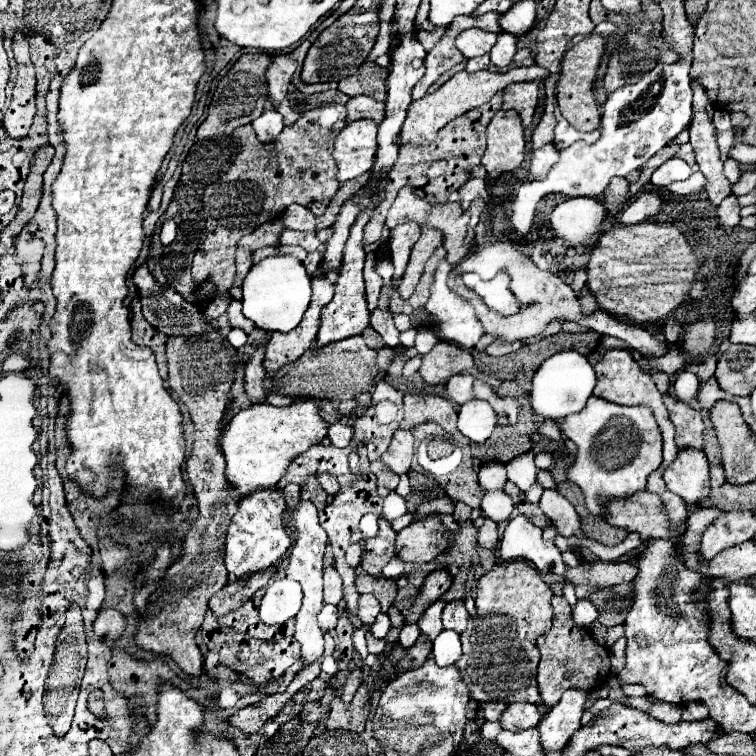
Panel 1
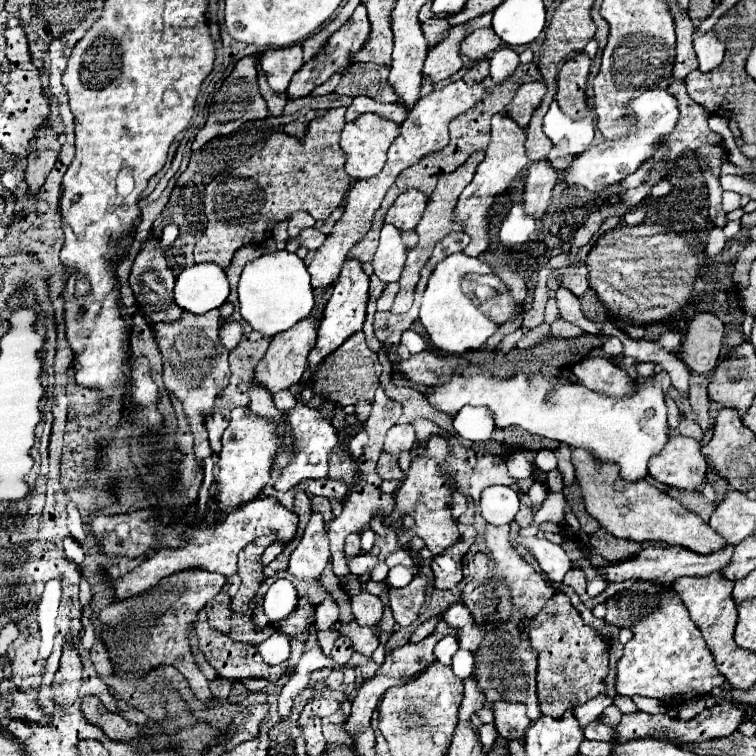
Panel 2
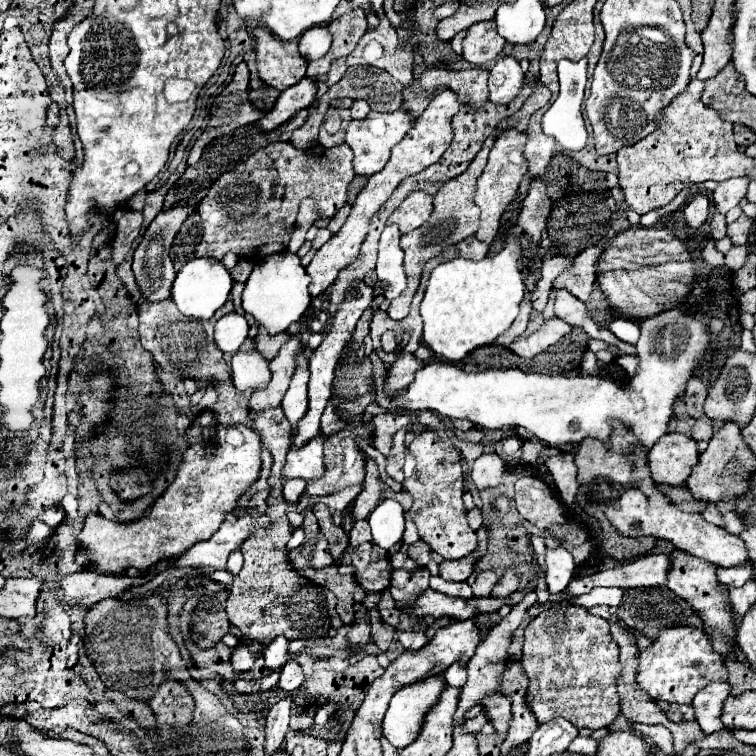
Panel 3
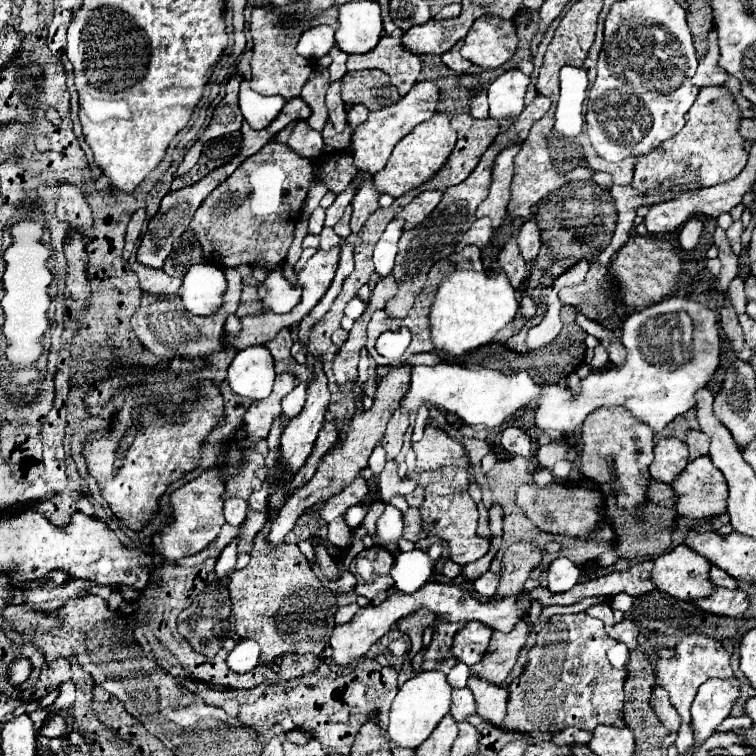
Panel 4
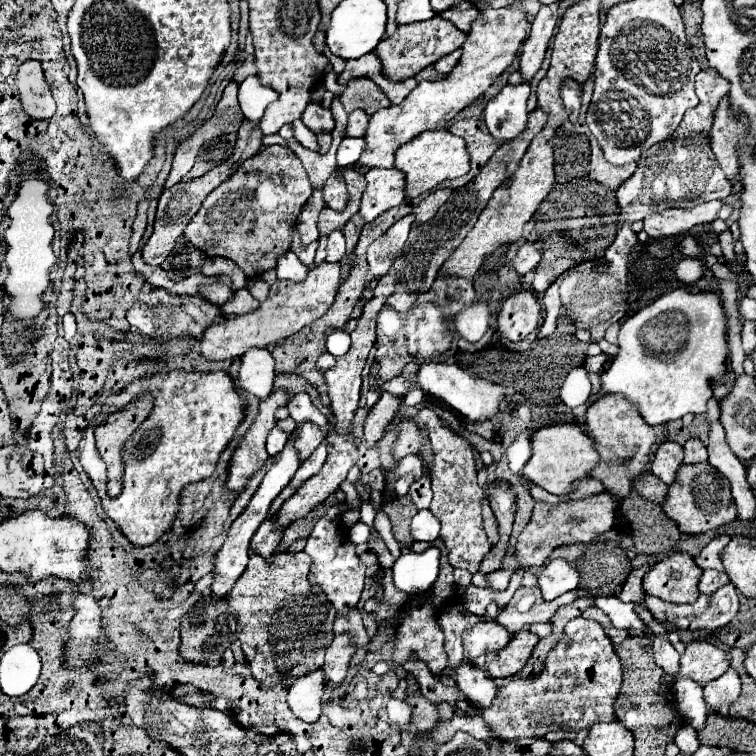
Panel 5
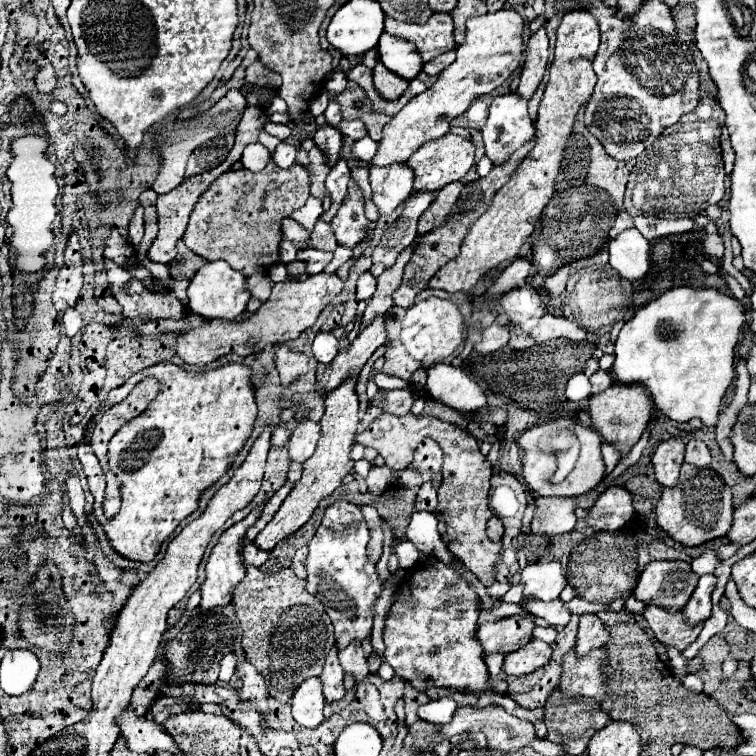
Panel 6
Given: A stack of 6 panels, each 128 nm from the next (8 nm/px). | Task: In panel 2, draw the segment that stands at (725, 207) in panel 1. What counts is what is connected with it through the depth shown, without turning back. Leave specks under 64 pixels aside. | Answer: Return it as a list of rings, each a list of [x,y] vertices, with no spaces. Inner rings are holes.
[[[714,226],[714,228],[710,230],[710,240],[708,240],[706,252],[708,252],[710,256],[714,256],[714,254],[718,254],[718,252],[724,248],[724,244],[726,244],[724,228],[720,228],[720,226]]]

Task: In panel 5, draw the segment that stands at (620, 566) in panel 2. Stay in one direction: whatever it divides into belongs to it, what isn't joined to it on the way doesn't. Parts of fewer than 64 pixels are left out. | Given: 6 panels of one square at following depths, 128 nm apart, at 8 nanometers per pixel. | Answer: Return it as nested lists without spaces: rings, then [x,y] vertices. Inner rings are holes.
[[[640,566],[640,568],[632,570],[630,576],[626,578],[622,590],[616,594],[616,598],[622,600],[622,602],[640,602],[640,600],[644,600],[646,598],[646,592],[642,588],[642,578],[648,572],[648,568],[650,566]],[[518,588],[512,600],[508,602],[508,606],[494,620],[514,634],[520,628],[530,626],[534,622],[548,622],[560,606],[568,606],[576,598],[578,598],[578,590],[572,590],[548,602],[540,596],[538,588]],[[342,632],[334,636],[332,644],[326,650],[326,660],[324,660],[324,674],[330,686],[338,686],[346,678],[354,652],[356,652],[356,644],[352,642],[350,632]]]

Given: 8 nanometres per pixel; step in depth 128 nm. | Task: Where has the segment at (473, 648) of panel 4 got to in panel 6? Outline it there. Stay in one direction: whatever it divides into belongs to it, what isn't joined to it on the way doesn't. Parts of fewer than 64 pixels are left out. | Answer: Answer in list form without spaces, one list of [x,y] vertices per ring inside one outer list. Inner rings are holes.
[[[510,616],[496,622],[484,622],[476,630],[476,638],[484,654],[508,654],[532,638],[534,622],[530,616]]]

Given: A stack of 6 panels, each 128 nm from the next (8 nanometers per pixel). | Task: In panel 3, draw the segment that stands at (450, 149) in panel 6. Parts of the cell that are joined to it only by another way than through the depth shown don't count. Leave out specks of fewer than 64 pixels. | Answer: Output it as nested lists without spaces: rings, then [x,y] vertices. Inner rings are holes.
[[[442,90],[440,94],[434,96],[434,100],[428,104],[428,108],[424,110],[424,114],[412,124],[412,128],[408,130],[408,134],[392,148],[392,156],[388,160],[388,164],[384,166],[384,170],[380,170],[378,174],[372,174],[368,178],[368,184],[360,190],[356,202],[352,204],[352,212],[346,218],[344,226],[320,248],[316,250],[312,262],[308,264],[306,272],[310,274],[312,282],[310,282],[310,292],[312,296],[320,296],[338,276],[338,272],[342,268],[346,268],[348,264],[352,264],[360,252],[360,244],[364,242],[368,228],[370,228],[370,220],[372,216],[378,212],[378,208],[390,198],[390,194],[394,192],[394,188],[408,176],[418,174],[420,170],[432,166],[434,162],[438,162],[442,158],[442,154],[446,152],[446,148],[452,142],[452,134],[448,134],[448,126],[452,116],[464,106],[464,102],[460,100],[460,96],[454,90]]]

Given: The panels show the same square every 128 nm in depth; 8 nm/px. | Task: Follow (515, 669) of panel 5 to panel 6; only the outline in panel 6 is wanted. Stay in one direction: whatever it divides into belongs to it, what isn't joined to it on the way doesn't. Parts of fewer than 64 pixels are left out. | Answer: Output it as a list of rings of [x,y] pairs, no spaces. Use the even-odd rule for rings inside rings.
[[[530,638],[528,644],[518,648],[516,652],[510,652],[504,656],[502,670],[508,676],[524,676],[534,672],[536,668],[542,668],[550,660],[550,646],[538,638]]]

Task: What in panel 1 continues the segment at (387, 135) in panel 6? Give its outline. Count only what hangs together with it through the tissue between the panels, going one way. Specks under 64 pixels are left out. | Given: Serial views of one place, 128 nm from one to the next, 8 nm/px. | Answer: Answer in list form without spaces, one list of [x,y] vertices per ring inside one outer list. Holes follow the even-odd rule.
[[[464,30],[456,38],[456,46],[464,54],[464,58],[472,58],[472,56],[480,56],[480,54],[490,52],[496,38],[498,38],[496,34],[484,32],[484,30]],[[372,120],[350,122],[334,144],[334,160],[338,164],[338,182],[348,182],[368,172],[374,164],[378,126]]]

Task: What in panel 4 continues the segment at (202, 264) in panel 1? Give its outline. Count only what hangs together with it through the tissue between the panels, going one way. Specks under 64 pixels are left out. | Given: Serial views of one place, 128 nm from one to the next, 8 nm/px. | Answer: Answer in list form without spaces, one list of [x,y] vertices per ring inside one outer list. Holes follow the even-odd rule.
[[[272,140],[254,156],[244,160],[218,188],[214,188],[196,210],[190,228],[198,236],[206,262],[222,268],[258,264],[272,270],[286,260],[288,248],[294,240],[294,224],[312,182],[322,178],[330,192],[340,194],[354,180],[356,172],[358,170],[354,170],[352,154],[348,150],[324,154],[322,162],[320,158],[302,158],[290,146]]]

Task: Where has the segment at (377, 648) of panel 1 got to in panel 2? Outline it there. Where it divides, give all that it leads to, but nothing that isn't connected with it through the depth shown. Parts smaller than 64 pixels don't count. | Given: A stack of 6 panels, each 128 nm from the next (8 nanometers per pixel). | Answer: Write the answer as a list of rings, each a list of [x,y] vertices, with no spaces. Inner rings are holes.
[[[342,624],[340,632],[350,638],[352,647],[356,652],[364,656],[372,656],[372,652],[380,646],[378,636],[368,626],[358,626],[358,624]]]

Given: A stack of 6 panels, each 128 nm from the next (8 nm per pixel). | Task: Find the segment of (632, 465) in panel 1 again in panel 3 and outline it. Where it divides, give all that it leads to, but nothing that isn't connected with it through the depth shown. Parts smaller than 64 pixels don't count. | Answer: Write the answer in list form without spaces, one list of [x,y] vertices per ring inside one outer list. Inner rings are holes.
[[[680,308],[656,314],[654,318],[640,322],[640,340],[636,344],[636,352],[640,358],[640,366],[636,374],[630,378],[628,386],[618,386],[614,380],[604,376],[574,376],[568,378],[564,374],[538,374],[538,372],[522,372],[518,368],[510,370],[484,370],[484,372],[464,372],[456,364],[450,362],[432,362],[426,364],[422,370],[416,372],[416,378],[412,386],[408,386],[408,392],[402,396],[396,396],[396,404],[404,404],[412,410],[434,410],[440,416],[448,416],[452,420],[466,418],[476,426],[482,428],[504,428],[504,426],[518,426],[526,428],[534,436],[538,436],[548,446],[562,446],[562,444],[580,444],[584,438],[594,438],[604,444],[610,442],[612,436],[612,424],[622,422],[628,432],[644,446],[644,452],[648,454],[652,444],[666,434],[668,420],[672,416],[672,406],[678,396],[682,396],[684,386],[688,378],[694,374],[694,370],[700,366],[710,334],[706,330],[706,324],[700,320],[694,320],[692,316],[686,316],[680,312]]]

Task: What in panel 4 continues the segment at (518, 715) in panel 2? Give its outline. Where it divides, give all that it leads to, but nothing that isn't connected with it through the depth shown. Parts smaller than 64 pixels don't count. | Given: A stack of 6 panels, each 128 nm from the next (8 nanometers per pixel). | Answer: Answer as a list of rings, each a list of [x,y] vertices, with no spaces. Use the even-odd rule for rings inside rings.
[[[476,676],[468,678],[468,688],[472,690],[476,704],[478,704],[478,716],[492,722],[494,726],[502,726],[506,718],[506,706],[508,706],[508,692],[502,686],[488,684]]]

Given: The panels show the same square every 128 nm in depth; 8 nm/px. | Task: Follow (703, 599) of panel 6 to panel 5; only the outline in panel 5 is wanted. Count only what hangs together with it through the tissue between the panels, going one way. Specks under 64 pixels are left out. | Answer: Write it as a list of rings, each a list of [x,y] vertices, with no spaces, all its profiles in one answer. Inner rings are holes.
[[[704,570],[702,578],[700,578],[700,586],[698,586],[698,590],[700,590],[700,592],[704,592],[704,594],[712,594],[712,592],[716,592],[718,588],[726,586],[728,582],[730,582],[730,578],[728,578],[728,574],[726,574],[726,572]]]

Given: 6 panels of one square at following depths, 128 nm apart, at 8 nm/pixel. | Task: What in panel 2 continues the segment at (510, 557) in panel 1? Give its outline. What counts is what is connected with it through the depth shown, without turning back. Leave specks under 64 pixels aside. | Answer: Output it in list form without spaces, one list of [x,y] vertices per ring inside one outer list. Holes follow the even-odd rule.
[[[516,534],[516,544],[532,554],[532,558],[540,564],[540,568],[548,574],[552,582],[562,582],[564,574],[572,568],[572,562],[564,548],[548,542],[546,538]]]

